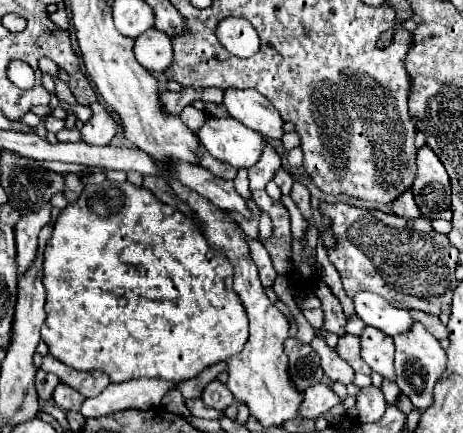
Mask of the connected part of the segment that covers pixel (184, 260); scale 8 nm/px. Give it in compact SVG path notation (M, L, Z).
M105 180L103 184L87 184L79 200L61 210L59 220L53 226L51 240L45 248L43 284L47 290L47 318L41 326L41 340L49 346L51 356L55 356L65 366L71 366L75 370L103 370L105 374L109 374L111 382L125 382L133 378L163 378L171 382L185 382L195 378L201 370L209 368L211 364L239 354L239 350L247 342L247 316L243 306L239 304L239 298L231 290L231 278L233 266L223 254L219 254L207 244L203 232L177 208L159 202L147 188L139 188L131 182L117 184L109 180Z

